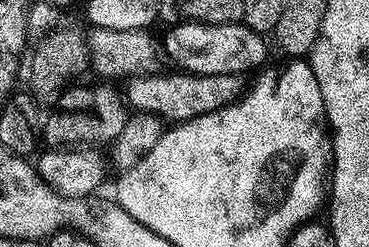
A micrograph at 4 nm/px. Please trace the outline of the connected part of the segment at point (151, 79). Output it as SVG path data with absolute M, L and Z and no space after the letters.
M172 71L169 75L145 73L128 78L128 106L137 113L158 117L167 123L183 122L205 113L215 112L236 102L242 94L242 78L235 74L193 74L191 72Z

